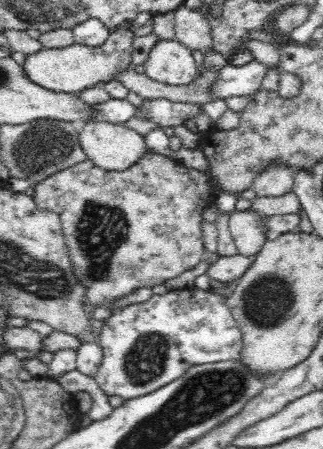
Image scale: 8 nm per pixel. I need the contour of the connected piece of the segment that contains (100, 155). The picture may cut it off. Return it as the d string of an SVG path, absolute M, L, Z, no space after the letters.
M88 122L80 134L80 147L88 160L103 170L122 172L138 164L149 151L142 134L124 123Z

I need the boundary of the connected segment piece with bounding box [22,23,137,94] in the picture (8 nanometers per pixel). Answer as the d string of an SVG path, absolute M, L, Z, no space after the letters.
M135 23L130 26L118 27L111 31L108 40L103 45L90 47L74 43L66 48L47 48L26 56L22 69L28 80L52 92L78 94L84 89L97 85L99 82L112 81L114 74L130 67L132 54L133 31Z

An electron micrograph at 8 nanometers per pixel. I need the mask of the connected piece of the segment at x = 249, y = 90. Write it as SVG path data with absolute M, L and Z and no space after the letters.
M255 59L245 65L228 64L218 72L214 84L208 86L211 100L226 100L231 97L254 96L262 86L269 66Z

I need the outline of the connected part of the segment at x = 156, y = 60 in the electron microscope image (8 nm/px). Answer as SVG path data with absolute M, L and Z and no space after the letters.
M176 38L159 40L149 52L142 72L154 81L172 86L190 84L198 77L191 48Z

